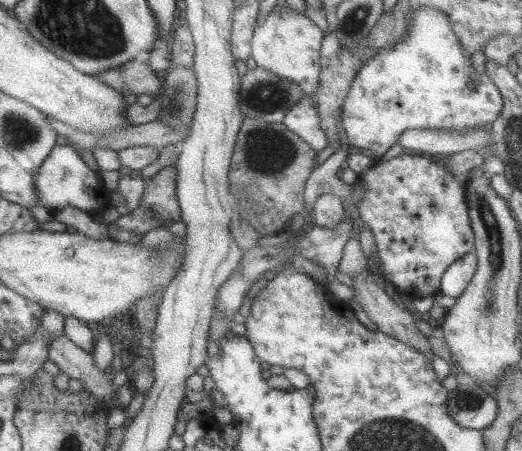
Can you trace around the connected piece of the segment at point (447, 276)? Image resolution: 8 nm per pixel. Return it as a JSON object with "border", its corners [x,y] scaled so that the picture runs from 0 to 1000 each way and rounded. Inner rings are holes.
{"border":[[[900,554],[862,585],[847,605],[839,645],[866,661],[881,656],[908,608],[912,574],[908,557]]]}

